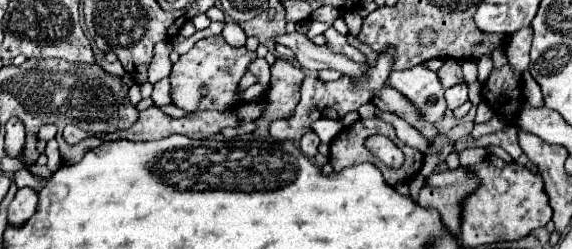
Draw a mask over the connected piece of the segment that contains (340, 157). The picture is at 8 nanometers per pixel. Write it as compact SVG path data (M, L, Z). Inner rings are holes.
M375 118L357 120L353 126L343 128L331 142L329 162L333 170L339 172L353 164L373 162L373 154L365 148L365 140L375 134L381 134L393 142L399 142L399 138L395 136L395 128L383 120L375 120Z

